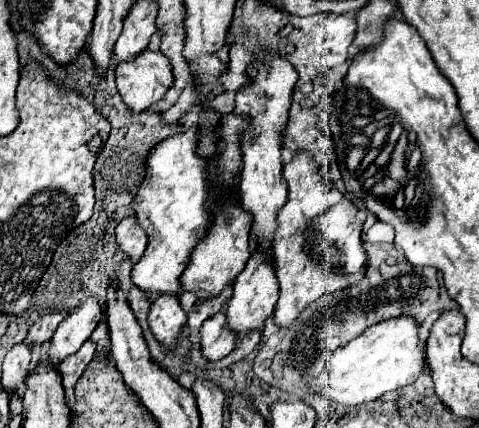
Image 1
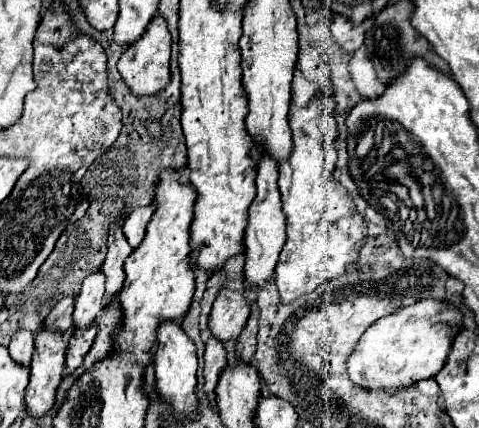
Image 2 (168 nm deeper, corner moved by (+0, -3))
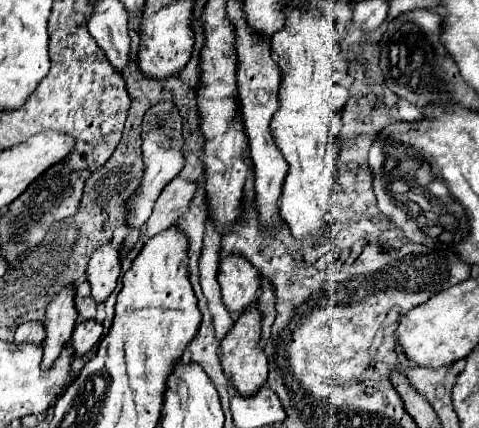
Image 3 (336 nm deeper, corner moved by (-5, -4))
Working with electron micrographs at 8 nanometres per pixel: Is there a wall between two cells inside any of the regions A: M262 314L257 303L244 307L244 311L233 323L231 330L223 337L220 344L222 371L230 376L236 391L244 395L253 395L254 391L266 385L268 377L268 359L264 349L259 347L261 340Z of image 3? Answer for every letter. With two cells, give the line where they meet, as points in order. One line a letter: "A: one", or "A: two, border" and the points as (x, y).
A: one

